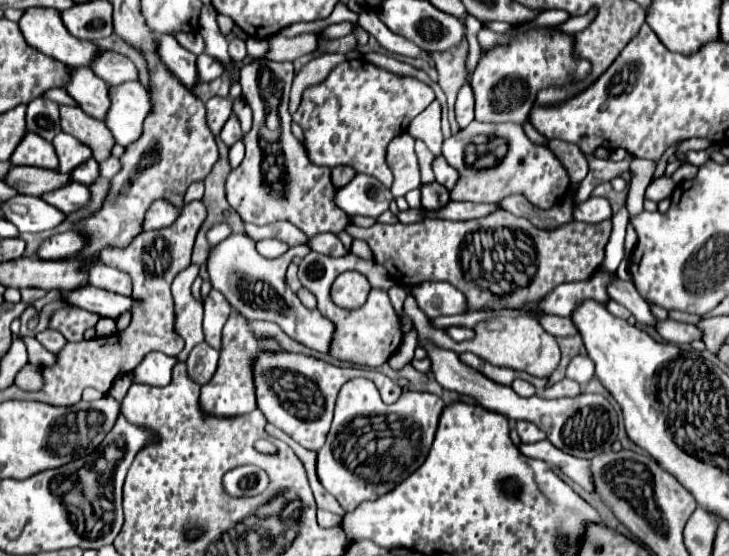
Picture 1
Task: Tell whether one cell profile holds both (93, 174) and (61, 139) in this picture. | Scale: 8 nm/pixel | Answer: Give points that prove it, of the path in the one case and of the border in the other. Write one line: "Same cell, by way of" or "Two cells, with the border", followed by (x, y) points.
Two cells, with the border (71, 173), (76, 171), (78, 167), (81, 167), (81, 164), (88, 162), (89, 158), (92, 157)

